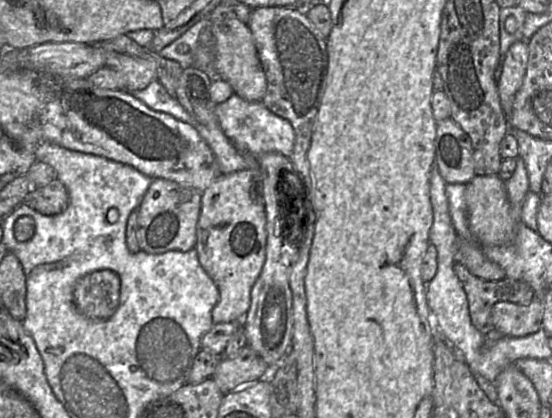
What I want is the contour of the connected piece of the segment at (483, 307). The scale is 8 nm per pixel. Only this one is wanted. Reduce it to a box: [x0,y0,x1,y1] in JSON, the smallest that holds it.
[454,261,535,335]

